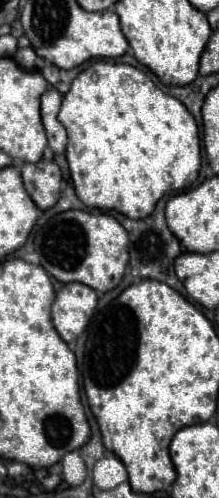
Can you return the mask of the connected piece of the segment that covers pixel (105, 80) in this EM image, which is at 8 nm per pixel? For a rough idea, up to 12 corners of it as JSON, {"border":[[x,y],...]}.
{"border":[[100,59],[63,97],[71,180],[145,219],[197,179],[187,107]]}

